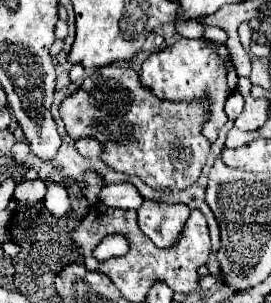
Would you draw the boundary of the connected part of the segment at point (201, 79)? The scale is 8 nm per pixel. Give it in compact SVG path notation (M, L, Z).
M204 38L198 40L178 40L172 46L166 46L154 54L142 64L140 72L142 84L150 88L158 98L162 100L208 100L208 116L202 126L202 134L214 142L218 137L218 130L228 121L224 111L226 98L234 92L238 84L238 76L234 72L234 64L230 60L228 48L224 44L214 44Z

